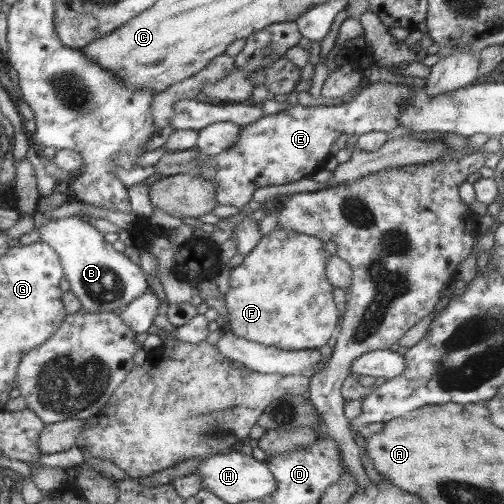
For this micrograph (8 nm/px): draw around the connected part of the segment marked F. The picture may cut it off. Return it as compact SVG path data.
M274 228L263 235L242 262L230 270L225 292L227 330L238 338L279 350L317 350L327 343L337 326L339 314L333 302L333 287L325 276L327 254L321 239Z

